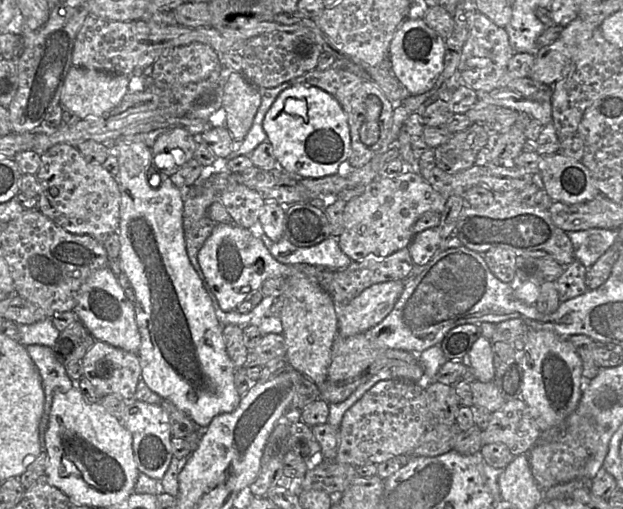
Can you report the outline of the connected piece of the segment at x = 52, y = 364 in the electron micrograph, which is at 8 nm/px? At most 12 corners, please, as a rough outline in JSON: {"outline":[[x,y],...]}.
{"outline":[[25,347],[39,371],[45,393],[39,442],[45,432],[54,392],[77,389],[52,348]]}

